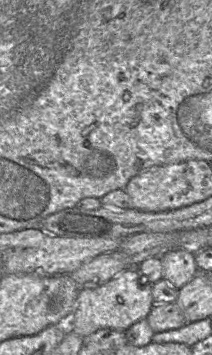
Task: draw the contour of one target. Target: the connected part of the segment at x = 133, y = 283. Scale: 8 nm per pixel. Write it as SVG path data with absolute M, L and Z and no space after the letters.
M128 268L96 287L80 289L69 329L85 337L99 329L126 331L135 322L145 319L154 306L152 285L143 282L135 268Z

